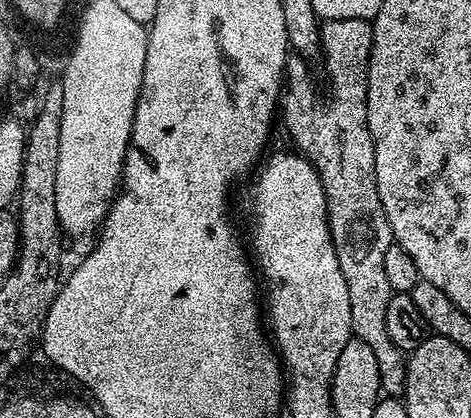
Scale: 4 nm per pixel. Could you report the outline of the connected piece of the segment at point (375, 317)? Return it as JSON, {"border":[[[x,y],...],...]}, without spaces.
{"border":[[[333,19],[332,21],[323,21],[319,31],[319,43],[321,46],[321,62],[323,61],[323,69],[327,72],[327,94],[322,97],[315,90],[315,85],[311,82],[311,73],[307,70],[308,62],[298,55],[288,56],[287,68],[285,70],[285,92],[281,97],[281,121],[283,117],[283,125],[287,128],[287,133],[291,136],[291,141],[296,150],[302,156],[306,157],[311,162],[311,166],[317,171],[317,175],[321,179],[321,187],[325,193],[327,200],[327,222],[329,223],[329,235],[333,247],[337,251],[337,263],[341,267],[341,275],[345,277],[345,287],[349,287],[349,319],[351,320],[352,334],[358,340],[369,343],[369,347],[373,347],[373,355],[377,355],[377,367],[379,368],[379,383],[382,392],[389,397],[399,397],[404,392],[406,383],[407,363],[405,360],[404,350],[398,349],[393,343],[393,339],[389,339],[389,331],[385,323],[385,311],[389,307],[389,299],[391,298],[391,288],[389,287],[389,279],[385,279],[385,251],[389,251],[389,247],[393,244],[391,228],[389,227],[389,219],[385,215],[385,211],[381,207],[381,195],[377,191],[377,179],[375,178],[375,144],[371,138],[371,132],[367,126],[367,72],[369,71],[369,55],[371,54],[371,44],[373,43],[373,35],[371,34],[371,21],[362,21],[361,19]]]}

